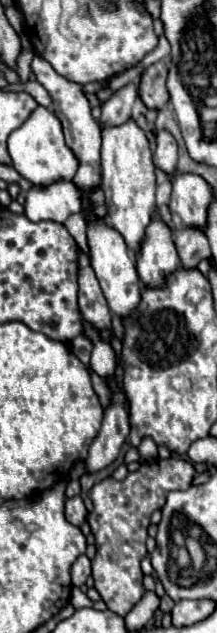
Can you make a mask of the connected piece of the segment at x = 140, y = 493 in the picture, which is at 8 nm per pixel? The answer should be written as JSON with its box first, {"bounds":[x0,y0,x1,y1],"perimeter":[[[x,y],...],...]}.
{"bounds":[88,457,194,617],"perimeter":[[[170,457],[170,459],[156,459],[152,463],[142,463],[142,467],[130,473],[124,481],[106,477],[90,489],[94,511],[90,513],[88,523],[96,537],[96,547],[108,545],[112,549],[110,559],[102,559],[98,553],[96,559],[92,561],[94,587],[100,593],[106,607],[116,615],[126,617],[146,593],[142,585],[140,561],[146,555],[146,539],[152,511],[160,509],[166,503],[168,491],[188,489],[192,477],[194,467],[188,461]]]}

